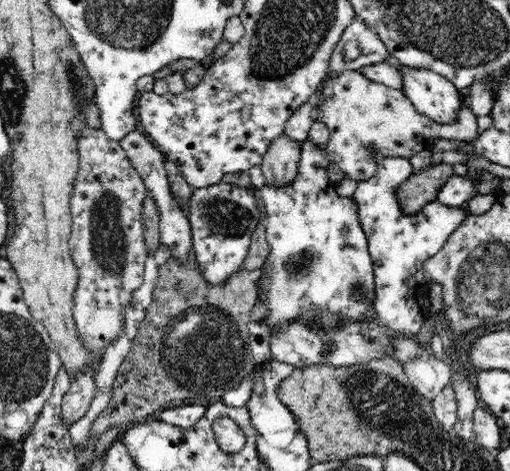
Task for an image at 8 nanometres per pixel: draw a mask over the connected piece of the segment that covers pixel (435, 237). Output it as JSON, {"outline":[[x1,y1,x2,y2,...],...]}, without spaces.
{"outline":[[379,158,376,175,358,183,352,198,359,206,361,229,368,241,373,260,375,300,370,321,355,321,339,325,336,329,313,325,305,327,301,321,286,322,281,329,270,335,272,359,288,363,294,369,315,363,329,363,335,367,351,367,388,357,391,338,411,336,421,330,431,312,426,300,429,282,423,276,424,263,441,251,446,239,467,217,464,207,445,206,444,203,428,202,416,215,401,211,396,190,414,173,409,159]]}

